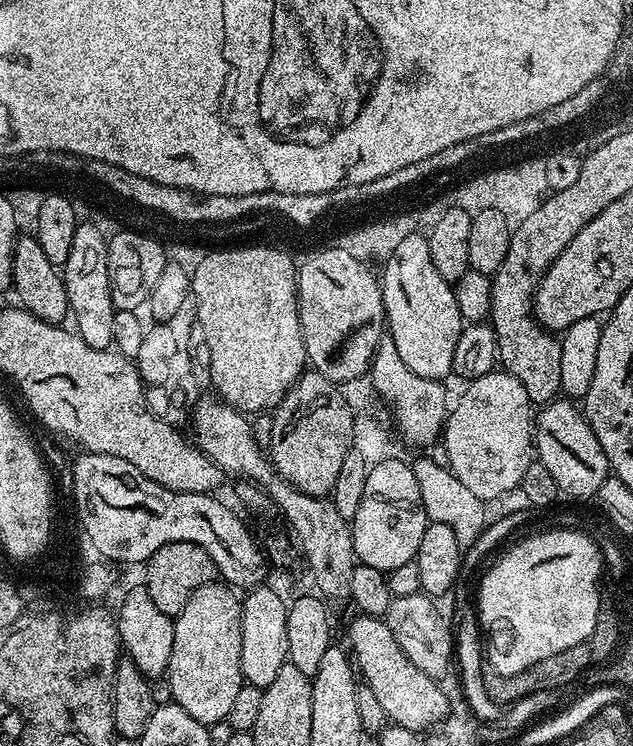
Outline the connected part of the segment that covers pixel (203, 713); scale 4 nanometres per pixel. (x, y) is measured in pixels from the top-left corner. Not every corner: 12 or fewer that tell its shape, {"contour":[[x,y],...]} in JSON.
{"contour":[[198,586],[174,617],[172,698],[209,726],[244,685],[241,597]]}

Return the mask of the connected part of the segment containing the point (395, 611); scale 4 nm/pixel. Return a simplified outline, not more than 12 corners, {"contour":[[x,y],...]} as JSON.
{"contour":[[393,596],[390,634],[422,674],[443,678],[454,634],[435,599]]}

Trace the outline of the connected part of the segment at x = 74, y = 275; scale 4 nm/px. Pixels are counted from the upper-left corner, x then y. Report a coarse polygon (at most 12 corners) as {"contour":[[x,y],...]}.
{"contour":[[77,223],[62,265],[68,311],[86,346],[111,349],[116,307],[108,241]]}

